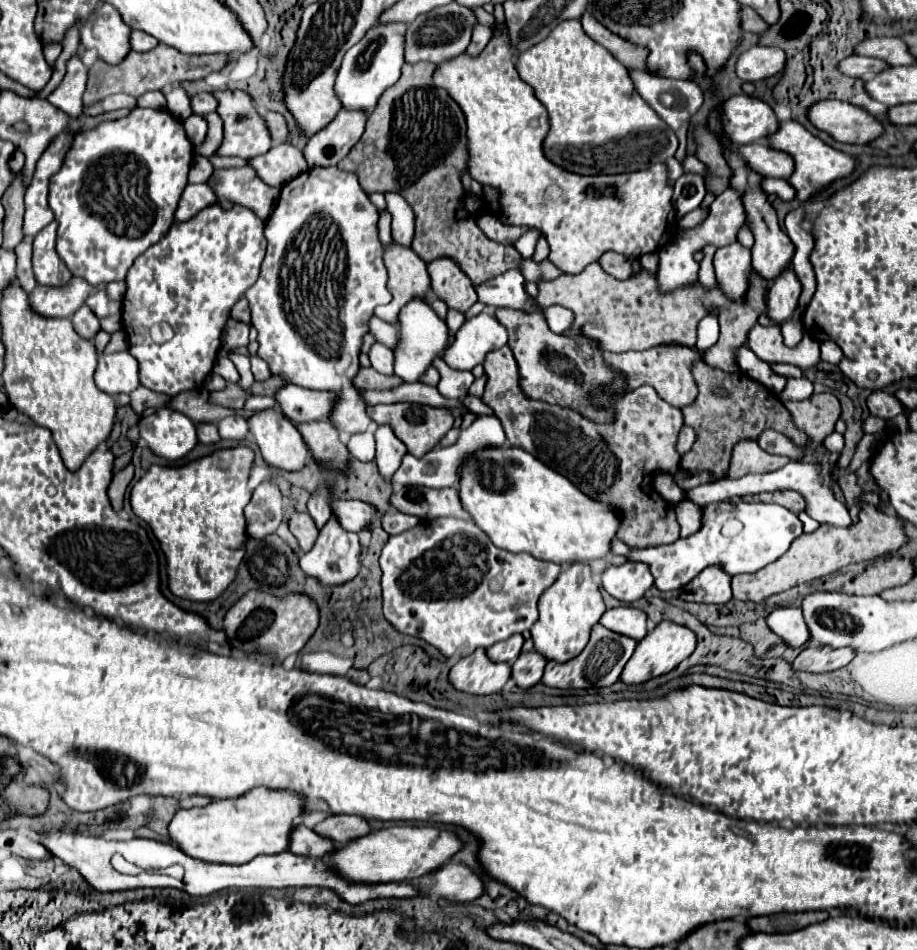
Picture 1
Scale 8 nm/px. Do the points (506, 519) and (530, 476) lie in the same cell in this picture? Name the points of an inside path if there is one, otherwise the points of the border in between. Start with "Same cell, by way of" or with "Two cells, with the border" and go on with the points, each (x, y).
Same cell, by way of (527, 500)

